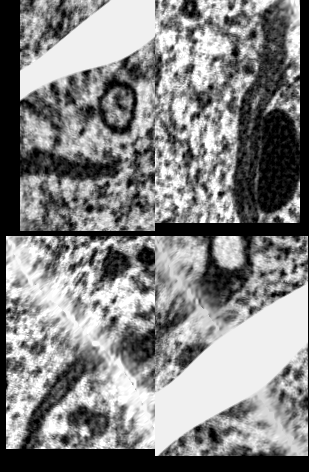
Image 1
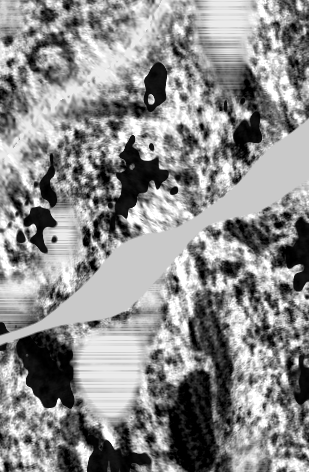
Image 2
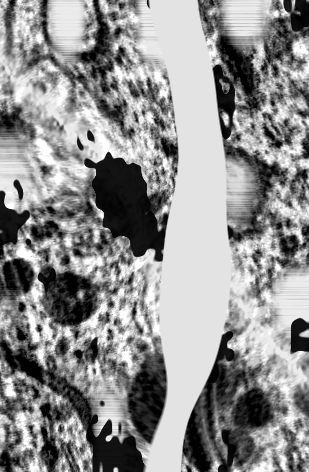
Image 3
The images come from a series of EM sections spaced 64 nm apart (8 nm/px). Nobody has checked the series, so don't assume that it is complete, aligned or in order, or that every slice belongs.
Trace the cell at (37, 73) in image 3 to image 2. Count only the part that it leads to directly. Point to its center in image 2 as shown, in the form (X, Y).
(51, 60)

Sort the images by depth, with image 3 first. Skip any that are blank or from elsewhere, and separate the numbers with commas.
3, 1, 2

